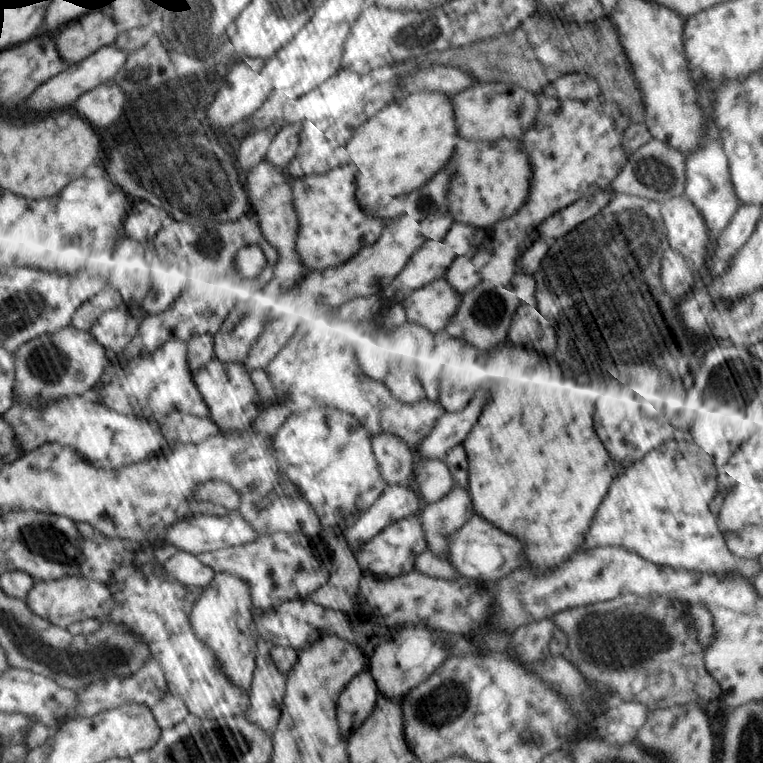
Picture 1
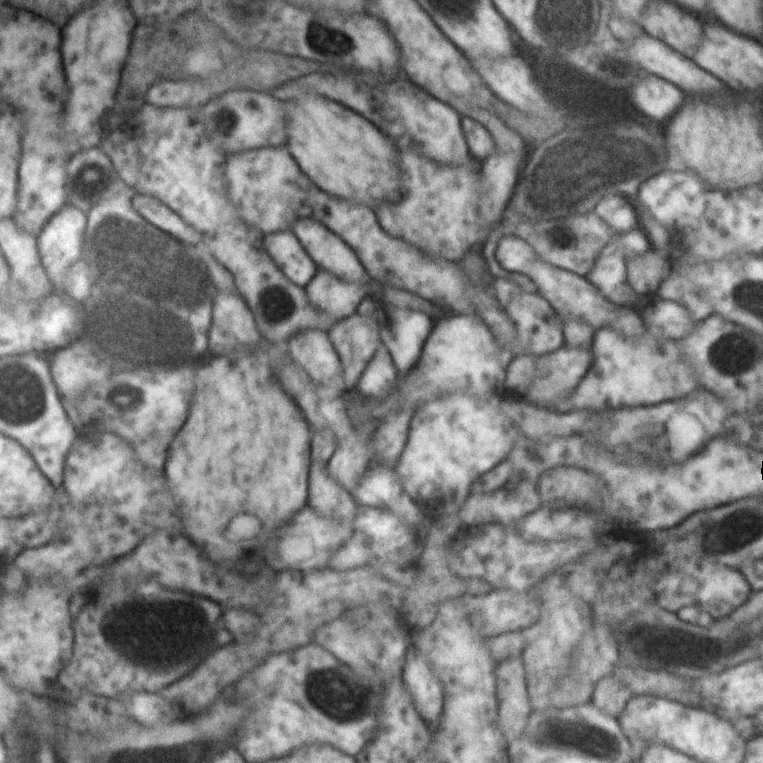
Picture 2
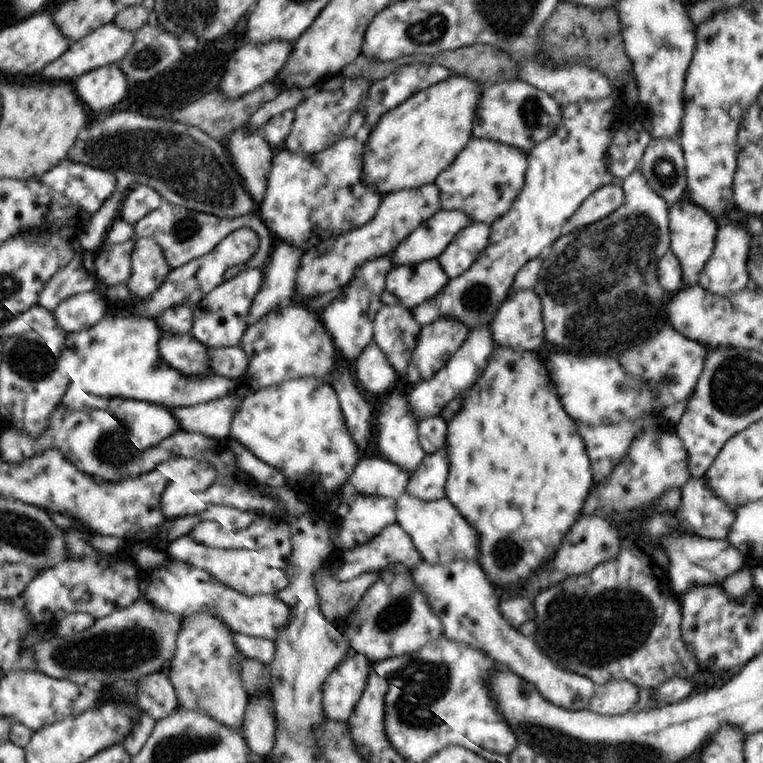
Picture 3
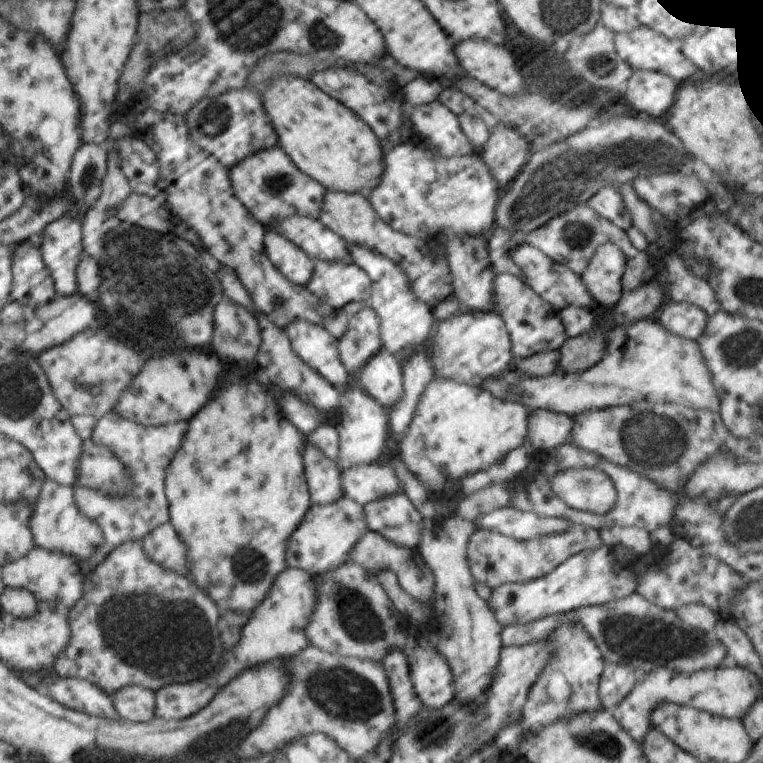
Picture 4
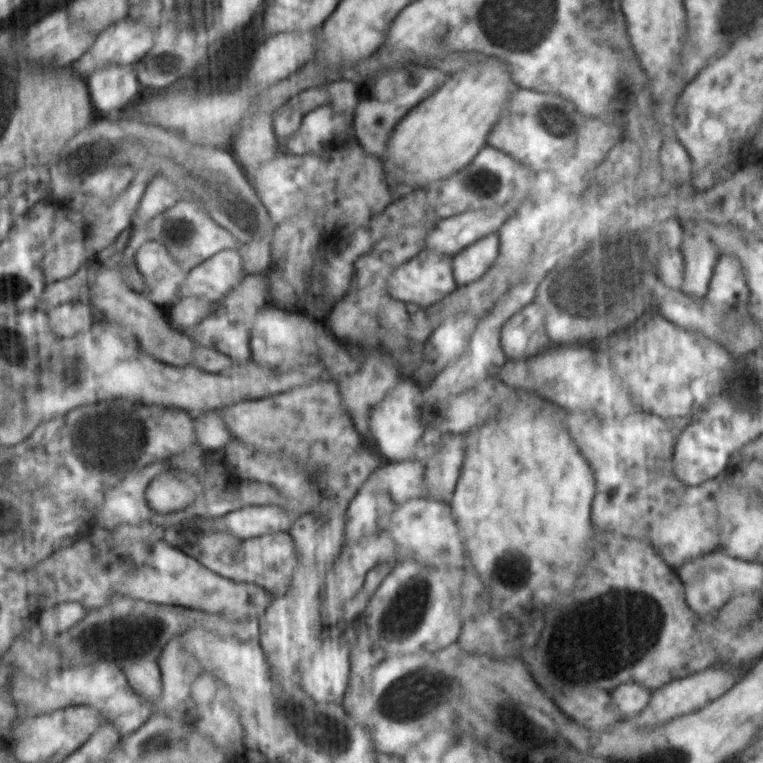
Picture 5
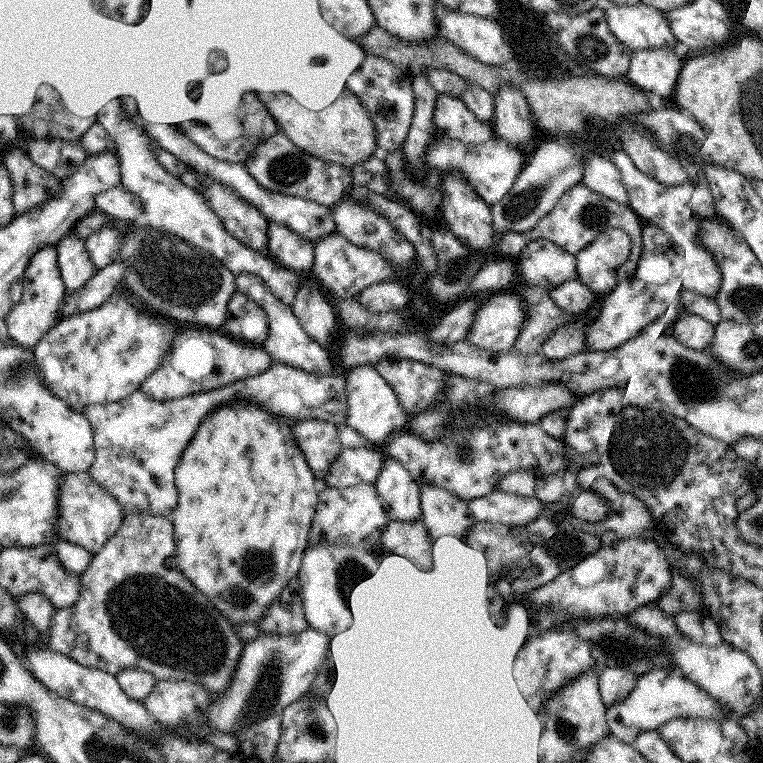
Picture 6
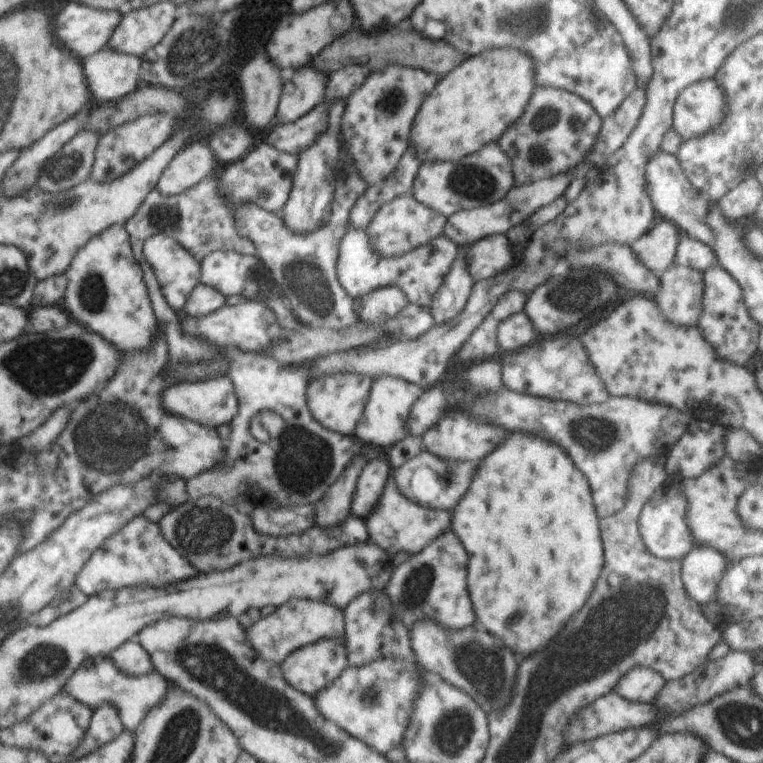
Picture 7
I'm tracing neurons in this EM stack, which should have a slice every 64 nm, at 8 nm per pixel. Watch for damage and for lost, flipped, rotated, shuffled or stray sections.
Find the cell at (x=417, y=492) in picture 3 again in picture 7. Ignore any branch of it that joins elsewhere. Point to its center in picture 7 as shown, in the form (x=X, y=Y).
(x=456, y=439)

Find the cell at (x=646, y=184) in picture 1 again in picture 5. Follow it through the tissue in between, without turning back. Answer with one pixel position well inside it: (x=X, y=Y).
(x=675, y=161)

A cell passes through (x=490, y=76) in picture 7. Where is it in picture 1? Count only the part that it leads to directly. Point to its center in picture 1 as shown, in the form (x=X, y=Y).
(x=398, y=150)

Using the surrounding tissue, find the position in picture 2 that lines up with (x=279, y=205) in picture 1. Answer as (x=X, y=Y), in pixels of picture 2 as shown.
(x=483, y=200)

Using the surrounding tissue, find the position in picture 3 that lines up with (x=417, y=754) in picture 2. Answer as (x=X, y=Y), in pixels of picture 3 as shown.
(x=353, y=761)

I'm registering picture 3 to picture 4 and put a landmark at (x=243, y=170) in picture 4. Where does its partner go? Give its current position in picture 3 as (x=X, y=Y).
(x=511, y=163)

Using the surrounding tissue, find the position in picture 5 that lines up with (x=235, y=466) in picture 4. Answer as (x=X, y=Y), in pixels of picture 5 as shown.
(x=527, y=466)

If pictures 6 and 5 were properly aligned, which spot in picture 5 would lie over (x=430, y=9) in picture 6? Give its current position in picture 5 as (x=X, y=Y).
(x=337, y=21)

